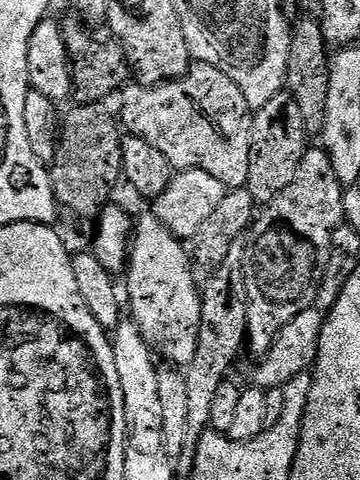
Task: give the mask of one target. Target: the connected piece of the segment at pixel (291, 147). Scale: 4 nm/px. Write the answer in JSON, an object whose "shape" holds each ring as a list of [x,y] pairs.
{"shape":[[[288,91],[280,92],[255,111],[252,120],[250,163],[247,166],[245,187],[253,200],[266,205],[289,186],[308,149],[308,138],[303,128],[303,118],[297,110],[297,104]]]}

